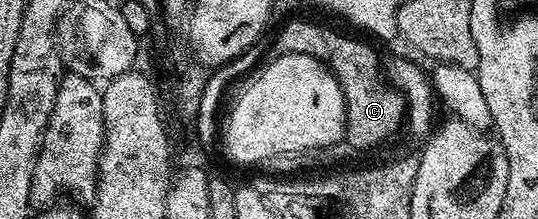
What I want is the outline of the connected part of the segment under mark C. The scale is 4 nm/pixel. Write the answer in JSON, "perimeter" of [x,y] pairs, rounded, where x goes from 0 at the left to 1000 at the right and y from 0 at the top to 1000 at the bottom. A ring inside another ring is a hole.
{"perimeter":[[[546,87],[509,178],[511,237],[537,242],[559,233],[580,260],[610,279],[610,301],[636,397],[643,466],[641,667],[680,689],[703,671],[716,635],[725,635],[749,575],[757,539],[757,475],[751,434],[725,393],[706,338],[703,347],[703,251],[680,196],[649,178],[613,123],[574,105],[569,87]]]}

